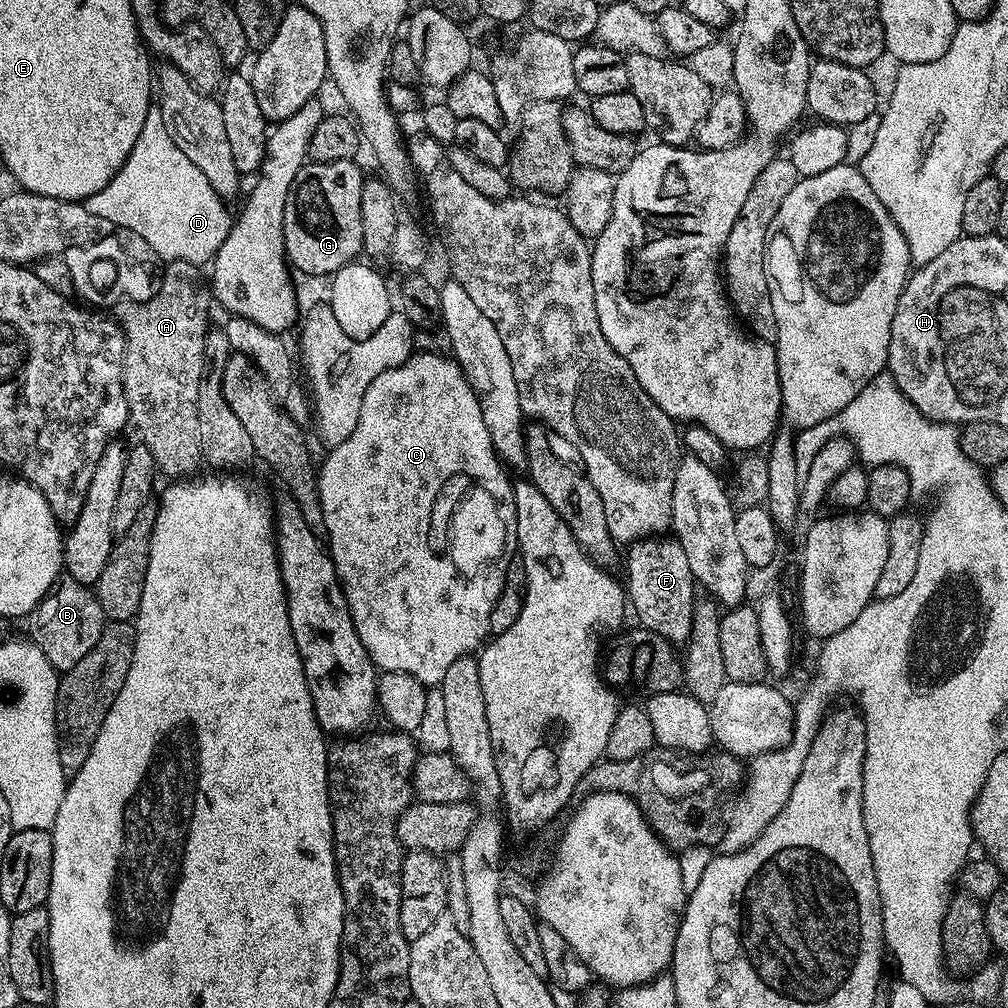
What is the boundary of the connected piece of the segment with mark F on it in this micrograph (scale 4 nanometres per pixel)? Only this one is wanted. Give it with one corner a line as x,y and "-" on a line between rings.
653,534
627,545
628,580
626,596
630,608
636,611
644,630
666,638
677,646
687,645
691,636
691,622
698,596
698,585
692,579
690,562
686,562
686,550
668,534

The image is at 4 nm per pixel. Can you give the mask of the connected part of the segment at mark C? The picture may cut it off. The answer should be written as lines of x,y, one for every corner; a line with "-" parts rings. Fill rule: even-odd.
436,350
417,351
397,368
378,374
378,378
370,382
366,398
362,398
362,414
358,414
358,426
354,426
354,434
350,434
346,442
331,449
324,461
319,461
316,478
322,502
319,519
328,531
326,544
344,588
344,597
358,630
358,638
362,638
362,646
366,646
377,669
413,675
425,686
440,685
453,662
458,662
458,658
463,656
473,655
489,639
490,610
494,610
494,602
498,602
498,594
504,585
510,562
517,555
520,542
514,484
511,479
508,481
509,473
490,442
490,430
486,430
482,406
455,359
448,354
439,356
438,353

